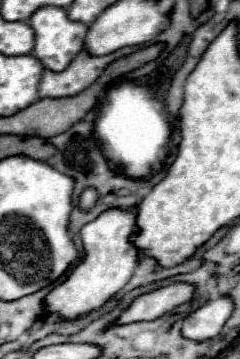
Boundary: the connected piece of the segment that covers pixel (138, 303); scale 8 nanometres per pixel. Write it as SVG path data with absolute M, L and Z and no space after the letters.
M171 283L167 287L159 287L155 291L135 297L131 305L121 311L115 323L125 325L125 323L135 323L135 321L153 321L173 311L177 305L189 301L191 297L193 297L193 287L187 283Z

